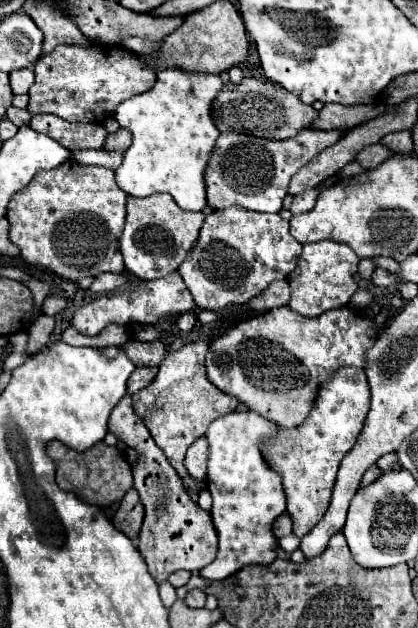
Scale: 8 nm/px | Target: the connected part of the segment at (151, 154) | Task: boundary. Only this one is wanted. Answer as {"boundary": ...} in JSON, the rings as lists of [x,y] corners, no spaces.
{"boundary":[[[168,67],[164,71],[158,71],[158,81],[150,91],[130,97],[128,101],[122,101],[116,107],[114,119],[120,123],[120,127],[132,133],[132,145],[124,153],[124,163],[120,165],[120,169],[116,169],[116,183],[122,191],[134,197],[170,193],[184,211],[202,211],[206,207],[204,171],[212,155],[212,147],[220,135],[218,127],[212,121],[210,111],[212,111],[212,101],[216,99],[222,85],[224,83],[220,75],[210,75],[210,73],[194,75]]]}

